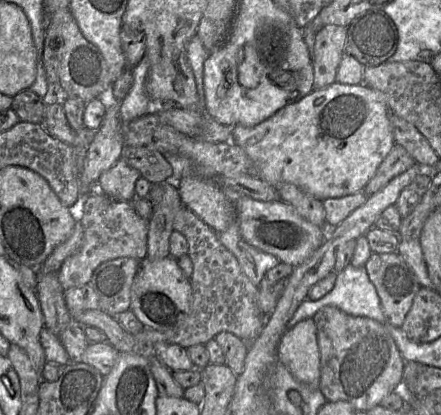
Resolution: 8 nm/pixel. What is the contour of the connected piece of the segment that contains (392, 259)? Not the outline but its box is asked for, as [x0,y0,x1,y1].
[364,252,421,328]

